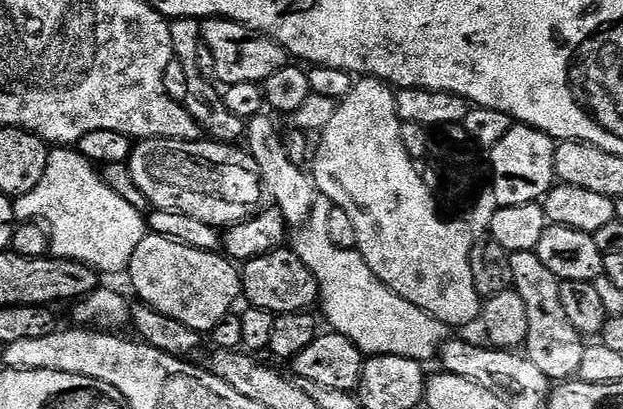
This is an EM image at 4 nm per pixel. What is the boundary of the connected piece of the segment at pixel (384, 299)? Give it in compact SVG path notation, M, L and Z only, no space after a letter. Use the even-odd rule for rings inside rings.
M324 202L317 203L312 210L312 216L308 223L299 229L294 243L296 251L306 262L308 269L314 274L314 278L320 284L319 303L324 304L324 316L333 333L337 336L345 336L350 342L354 342L361 353L368 356L405 356L411 360L421 362L435 361L440 346L446 339L446 325L438 318L434 318L428 312L424 312L418 306L414 306L409 300L404 300L392 292L370 270L370 266L364 261L364 256L356 248L340 248L332 241L328 229L329 205Z

